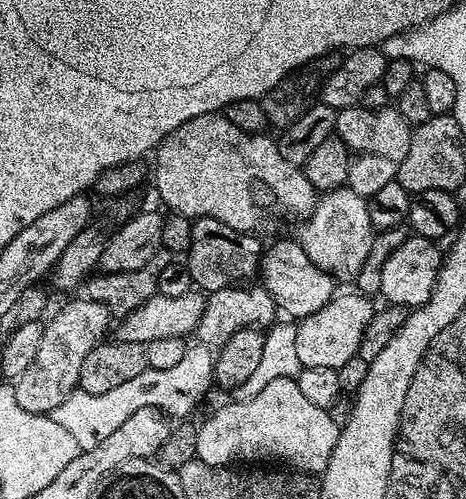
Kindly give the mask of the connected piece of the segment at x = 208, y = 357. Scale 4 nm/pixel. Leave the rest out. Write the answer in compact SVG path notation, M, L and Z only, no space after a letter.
M201 343L187 344L184 357L176 367L154 370L146 368L129 383L116 387L116 391L104 391L104 395L88 395L76 391L56 407L53 416L60 427L72 431L82 449L100 447L116 427L121 427L136 411L158 409L167 418L186 417L198 404L207 400L207 394L215 384L214 361L216 353L211 346Z

